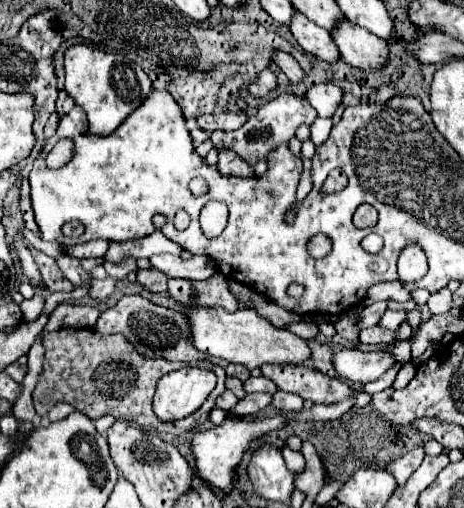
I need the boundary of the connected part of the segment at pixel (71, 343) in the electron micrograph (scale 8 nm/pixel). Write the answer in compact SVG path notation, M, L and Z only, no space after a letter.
M59 329L47 333L43 337L43 345L45 345L43 371L33 391L33 405L41 417L45 417L55 403L65 401L83 415L87 415L91 421L97 421L99 417L111 413L117 419L131 421L133 425L145 431L181 435L205 425L209 419L209 411L215 405L215 399L225 391L223 383L227 375L225 369L217 367L215 369L217 387L211 391L207 401L195 413L191 413L191 417L183 417L179 421L159 421L159 417L155 417L151 409L159 379L165 373L185 367L189 363L171 363L163 361L161 357L157 359L143 357L123 335L101 335L97 329Z

